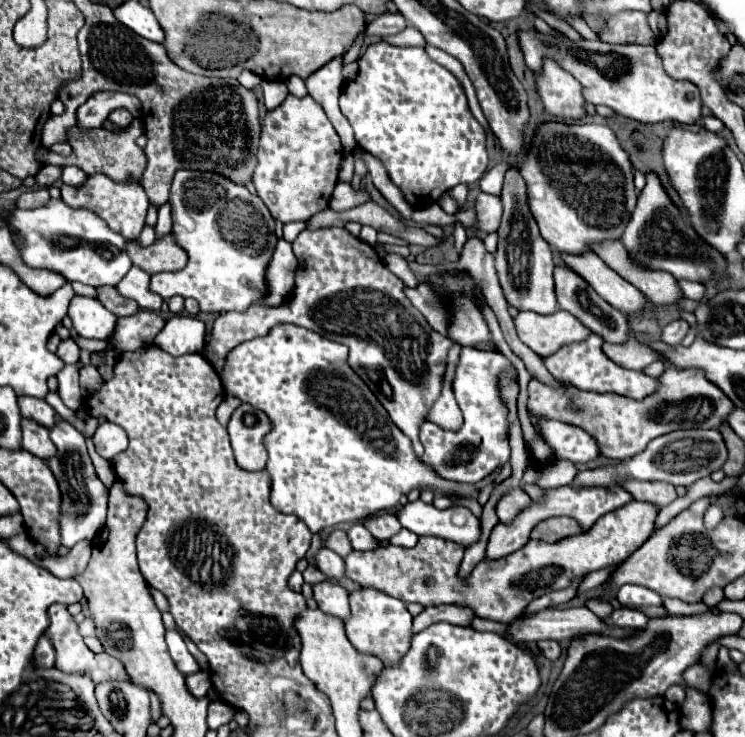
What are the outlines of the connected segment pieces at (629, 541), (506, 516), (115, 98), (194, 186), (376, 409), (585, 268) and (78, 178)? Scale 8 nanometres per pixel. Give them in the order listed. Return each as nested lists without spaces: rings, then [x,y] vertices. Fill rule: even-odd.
[[[632,500],[622,508],[602,516],[586,534],[576,534],[554,544],[528,540],[524,548],[504,558],[484,558],[466,580],[458,576],[464,546],[442,538],[420,538],[414,548],[400,548],[390,544],[386,548],[374,548],[368,552],[350,552],[348,558],[344,558],[346,576],[360,586],[374,586],[404,602],[418,602],[422,606],[468,606],[480,618],[510,624],[534,598],[568,586],[572,578],[624,562],[650,538],[658,512],[660,508],[652,502]]]
[[[522,488],[508,490],[496,504],[496,514],[500,522],[510,522],[528,502],[530,502],[530,496]]]
[[[112,90],[94,92],[78,110],[78,128],[100,128],[112,110],[126,108],[133,115],[134,108],[140,106],[141,102],[136,96],[124,92],[112,92]]]
[[[178,170],[172,180],[170,200],[172,208],[172,236],[174,242],[186,250],[188,264],[184,270],[178,272],[158,272],[150,276],[150,290],[162,296],[164,300],[172,296],[194,298],[200,304],[202,312],[244,312],[248,306],[258,304],[264,294],[264,270],[268,260],[276,248],[276,234],[274,234],[274,218],[268,214],[268,208],[256,194],[250,194],[246,186],[228,180],[222,174],[214,172],[200,172],[200,170]]]
[[[280,324],[268,336],[242,342],[228,354],[224,374],[220,376],[226,392],[264,410],[272,420],[272,432],[264,438],[270,456],[266,472],[272,476],[272,506],[284,514],[298,516],[312,534],[318,534],[326,526],[360,522],[380,510],[392,510],[400,496],[412,488],[430,488],[444,496],[476,496],[478,490],[474,486],[444,482],[414,456],[410,438],[390,420],[384,406],[348,366],[346,358],[348,348],[344,344],[292,324]]]
[[[560,254],[562,262],[572,268],[580,278],[584,278],[610,306],[624,314],[640,312],[646,304],[644,294],[620,278],[610,266],[606,266],[596,254]]]
[[[64,166],[64,168],[62,168],[60,180],[62,180],[64,184],[80,186],[80,184],[84,182],[84,178],[86,178],[86,174],[84,174],[80,168],[76,168],[76,166]]]

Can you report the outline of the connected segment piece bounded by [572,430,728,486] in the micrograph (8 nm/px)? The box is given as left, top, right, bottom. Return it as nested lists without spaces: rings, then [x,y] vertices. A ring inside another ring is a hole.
[[[676,430],[664,434],[648,444],[648,448],[636,454],[630,460],[620,462],[618,466],[606,466],[596,470],[578,472],[572,484],[578,486],[616,486],[624,478],[636,480],[652,480],[652,482],[670,482],[674,486],[690,486],[698,478],[710,476],[712,472],[720,470],[728,452],[718,430]]]

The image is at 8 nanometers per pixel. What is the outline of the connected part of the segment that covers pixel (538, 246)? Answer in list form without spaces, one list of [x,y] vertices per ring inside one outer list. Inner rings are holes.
[[[518,168],[508,170],[502,190],[502,224],[498,230],[498,250],[494,254],[496,272],[500,278],[500,286],[504,290],[506,302],[516,310],[532,310],[536,314],[552,314],[558,310],[556,294],[554,294],[554,262],[548,242],[544,242],[538,234],[538,226],[528,214],[526,204],[526,186],[524,178],[520,178]]]

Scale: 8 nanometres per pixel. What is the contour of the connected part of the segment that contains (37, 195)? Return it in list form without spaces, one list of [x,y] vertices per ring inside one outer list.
[[[38,188],[38,190],[30,190],[26,194],[22,194],[18,200],[16,200],[16,206],[22,208],[22,210],[32,210],[32,208],[38,208],[38,206],[44,206],[48,202],[50,194],[48,194],[48,188]]]

